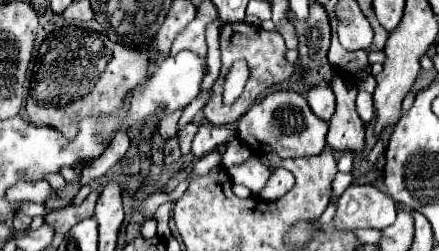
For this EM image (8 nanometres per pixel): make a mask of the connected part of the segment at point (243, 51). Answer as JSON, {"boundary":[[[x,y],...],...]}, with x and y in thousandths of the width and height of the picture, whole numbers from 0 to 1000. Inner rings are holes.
{"boundary":[[[535,88],[535,96],[513,96],[503,112],[503,247],[508,247],[508,271],[503,271],[503,295],[499,311],[490,319],[485,335],[483,367],[485,390],[472,406],[472,422],[462,430],[467,446],[467,470],[481,486],[481,494],[494,494],[494,502],[513,502],[513,494],[531,494],[549,470],[549,454],[558,454],[567,438],[567,422],[585,398],[585,382],[595,367],[604,367],[608,351],[617,351],[622,335],[631,327],[649,327],[667,303],[672,287],[672,255],[654,247],[649,239],[649,167],[640,151],[640,135],[631,127],[608,127],[599,112],[581,112],[572,96],[558,96],[558,88]],[[540,239],[558,239],[567,255],[567,315],[554,375],[531,406],[531,414],[508,414],[503,382],[508,382],[508,327],[513,327],[513,303],[522,295],[531,247]]]}

